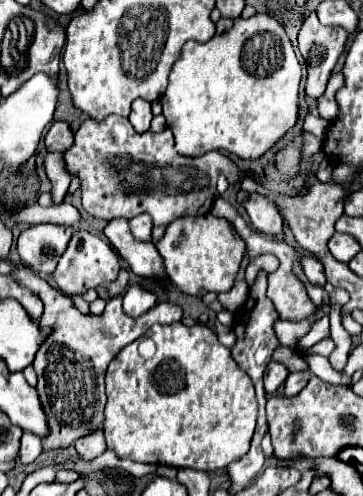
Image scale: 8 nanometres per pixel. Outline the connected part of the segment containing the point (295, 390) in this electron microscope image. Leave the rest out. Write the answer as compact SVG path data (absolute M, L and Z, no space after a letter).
M304 371L304 373L290 373L284 381L284 397L292 397L292 395L298 395L302 391L302 387L306 387L310 379L310 371Z

